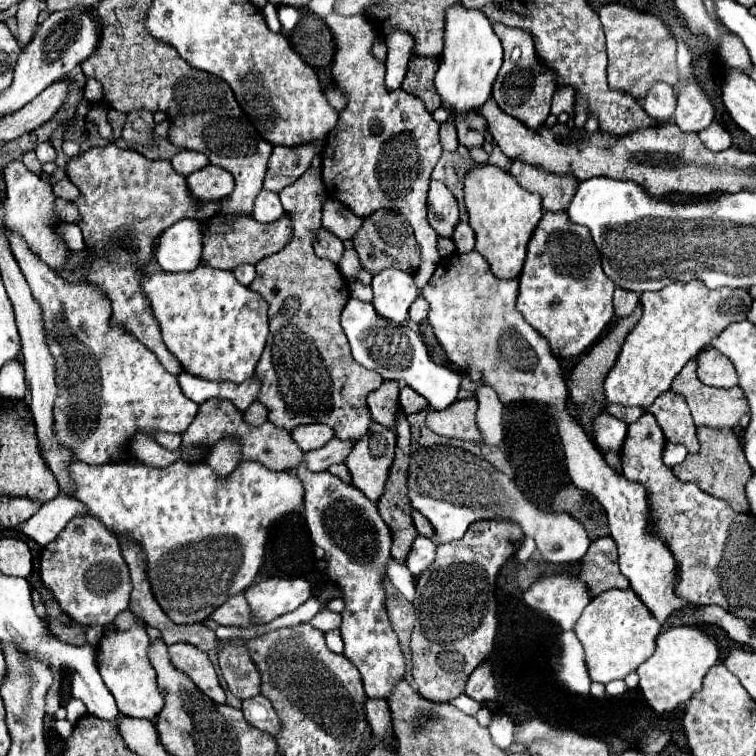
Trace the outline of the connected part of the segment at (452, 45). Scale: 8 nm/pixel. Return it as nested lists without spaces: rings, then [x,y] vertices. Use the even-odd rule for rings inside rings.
[[[463,5],[449,7],[445,21],[445,49],[441,53],[433,83],[443,101],[443,107],[453,115],[467,115],[471,111],[477,113],[485,101],[491,99],[491,89],[501,63],[503,47],[487,17],[481,11],[467,9]]]

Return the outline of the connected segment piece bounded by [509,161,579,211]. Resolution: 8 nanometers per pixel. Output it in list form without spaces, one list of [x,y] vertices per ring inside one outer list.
[[[513,161],[509,171],[523,189],[541,197],[545,211],[565,211],[579,183],[573,177],[555,177],[555,173],[543,173],[543,169],[523,165],[521,161]]]

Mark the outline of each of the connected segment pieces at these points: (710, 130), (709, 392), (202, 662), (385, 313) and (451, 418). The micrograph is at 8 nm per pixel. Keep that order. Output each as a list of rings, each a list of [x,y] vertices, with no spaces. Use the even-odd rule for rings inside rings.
[[[711,123],[707,129],[699,133],[699,137],[711,151],[723,151],[731,147],[731,135],[719,123]]]
[[[697,357],[687,361],[687,365],[681,369],[681,373],[671,383],[671,391],[685,397],[697,427],[713,427],[713,429],[725,429],[727,427],[727,429],[733,429],[739,423],[741,415],[747,413],[747,399],[743,397],[743,389],[739,389],[739,387],[717,389],[717,387],[703,385],[699,381],[699,377],[697,377]]]
[[[175,643],[169,645],[169,659],[171,663],[183,671],[207,697],[211,697],[215,703],[225,703],[225,691],[219,685],[217,673],[209,661],[209,657],[195,649],[193,645]]]
[[[385,269],[373,277],[373,307],[379,317],[393,323],[403,323],[407,319],[409,305],[419,297],[415,289],[413,275],[399,269]]]
[[[469,395],[465,399],[455,401],[451,409],[431,411],[427,415],[427,427],[443,437],[455,437],[463,441],[483,441],[475,423],[475,411],[477,399],[475,395]]]

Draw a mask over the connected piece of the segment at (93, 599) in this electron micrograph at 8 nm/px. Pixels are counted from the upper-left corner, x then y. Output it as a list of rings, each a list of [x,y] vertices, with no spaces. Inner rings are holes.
[[[73,517],[63,533],[43,549],[39,573],[61,609],[79,625],[107,625],[121,611],[129,609],[131,579],[127,563],[123,561],[119,541],[99,521]]]

